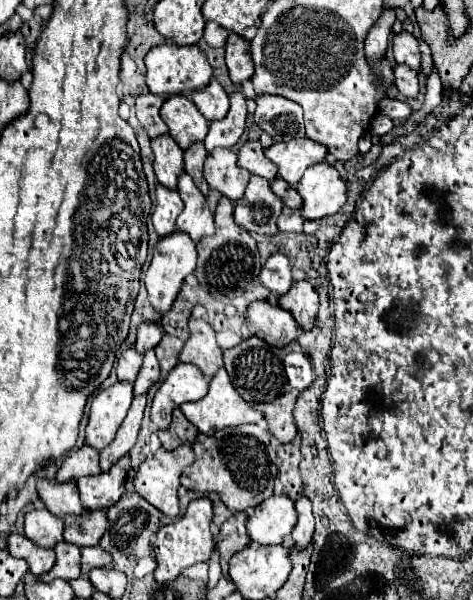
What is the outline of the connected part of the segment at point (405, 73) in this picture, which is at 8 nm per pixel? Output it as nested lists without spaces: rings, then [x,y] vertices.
[[[397,65],[395,67],[395,87],[405,97],[415,97],[419,93],[417,75],[419,75],[419,71],[413,71],[411,67],[405,67],[405,65]]]

